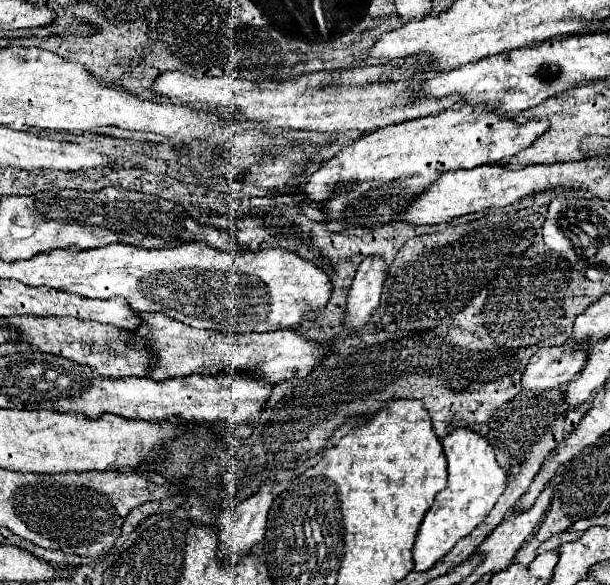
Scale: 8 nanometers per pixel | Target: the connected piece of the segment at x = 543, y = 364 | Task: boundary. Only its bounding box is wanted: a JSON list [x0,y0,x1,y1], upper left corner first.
[521,346,587,394]

